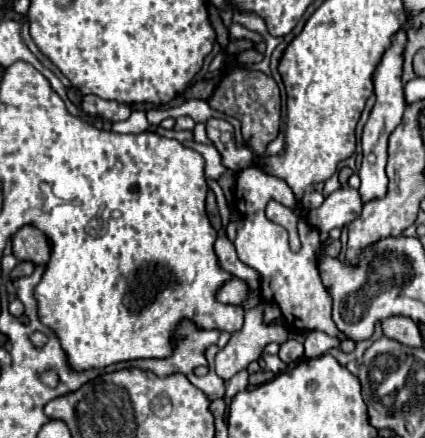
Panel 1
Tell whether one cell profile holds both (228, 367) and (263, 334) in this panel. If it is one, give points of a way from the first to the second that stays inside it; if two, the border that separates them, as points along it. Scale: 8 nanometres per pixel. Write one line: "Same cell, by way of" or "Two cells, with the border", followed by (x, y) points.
Same cell, by way of (241, 358)

